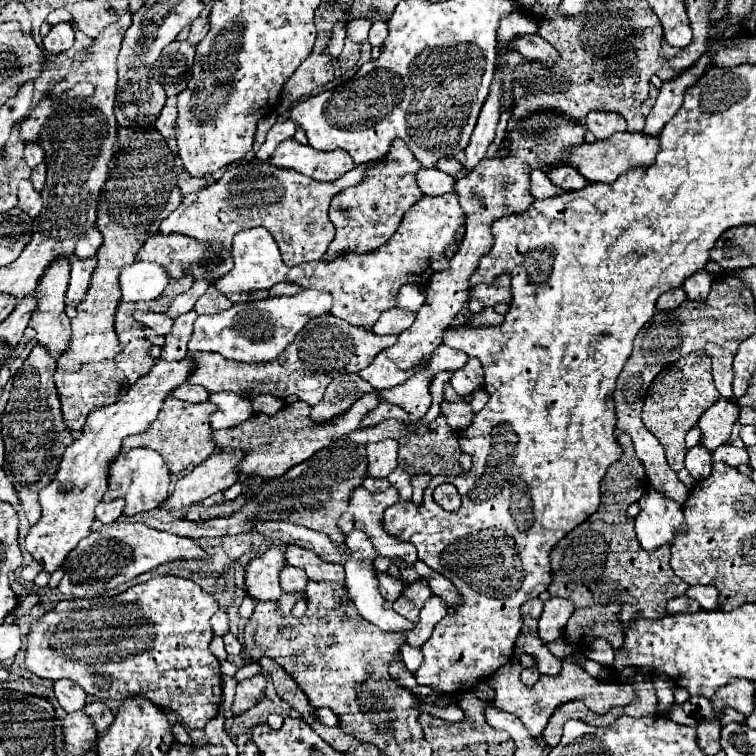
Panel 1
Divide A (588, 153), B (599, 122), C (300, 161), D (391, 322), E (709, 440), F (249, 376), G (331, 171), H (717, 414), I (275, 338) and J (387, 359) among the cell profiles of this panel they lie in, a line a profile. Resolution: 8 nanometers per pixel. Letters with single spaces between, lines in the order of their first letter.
A
B
C G
D
E H
F
I
J

